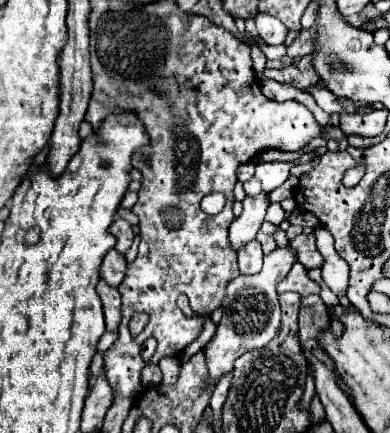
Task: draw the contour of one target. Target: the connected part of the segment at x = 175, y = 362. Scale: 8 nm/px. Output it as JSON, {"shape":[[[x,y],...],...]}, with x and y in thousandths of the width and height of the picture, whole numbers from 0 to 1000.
{"shape":[[[421,827],[405,845],[415,850],[415,864],[421,864],[415,882],[421,887],[446,887],[451,882],[451,859],[462,855],[462,831],[456,827]]]}

